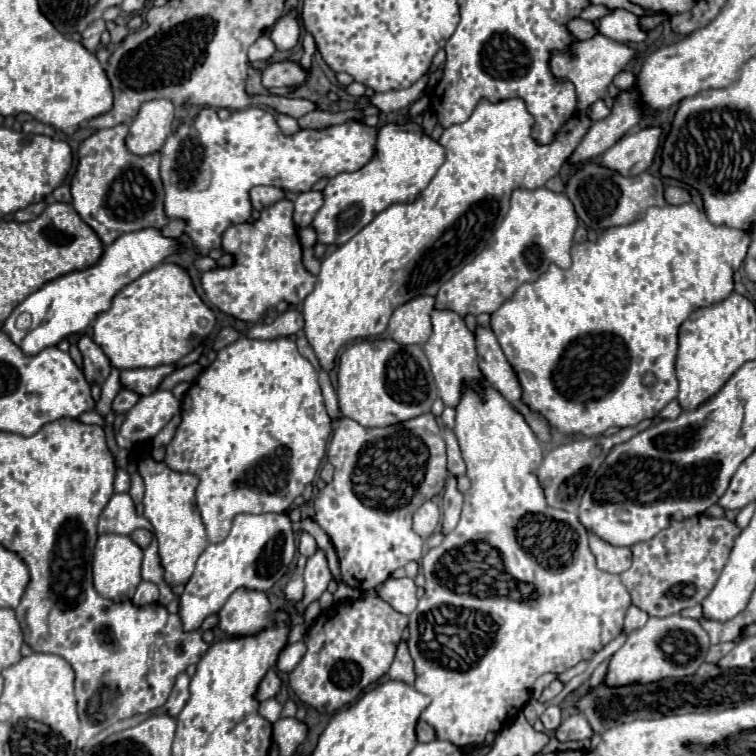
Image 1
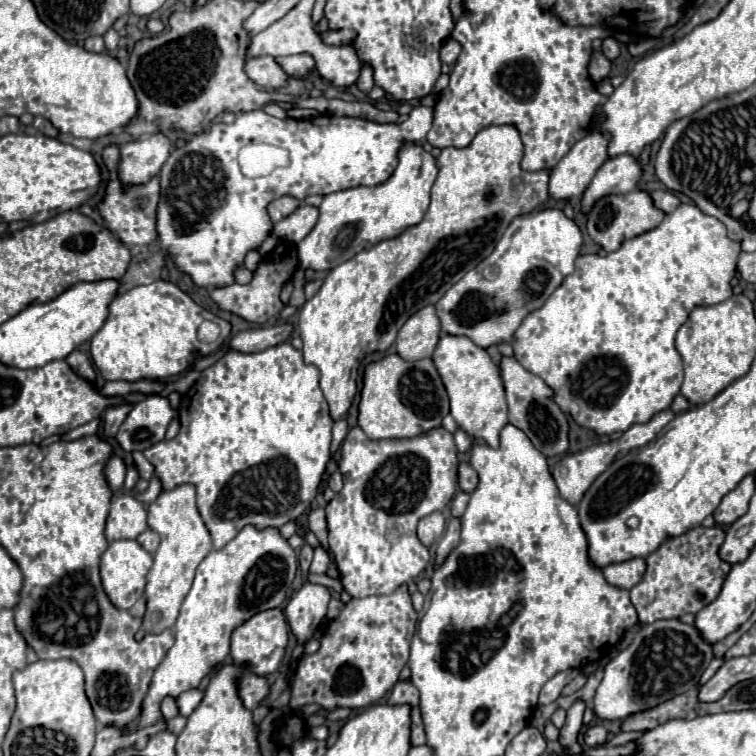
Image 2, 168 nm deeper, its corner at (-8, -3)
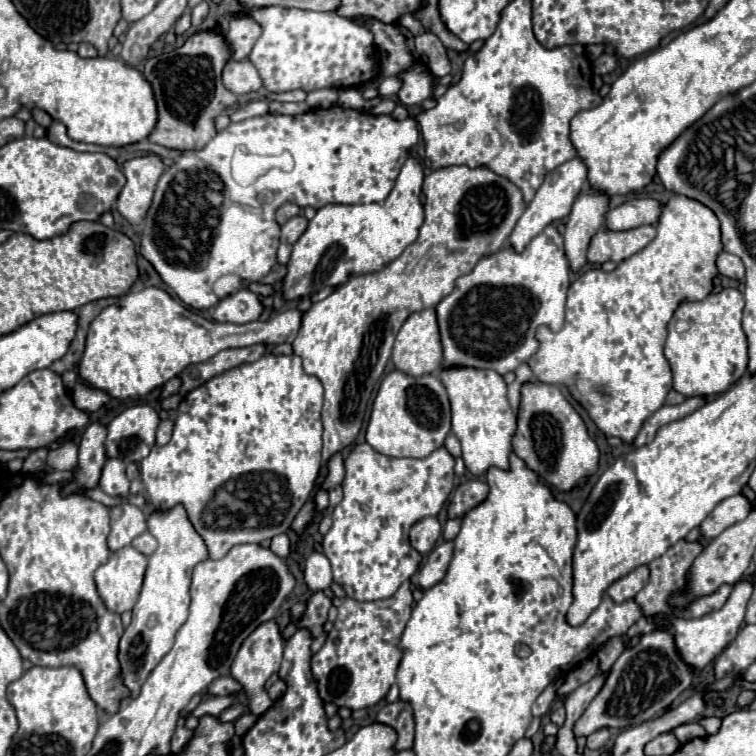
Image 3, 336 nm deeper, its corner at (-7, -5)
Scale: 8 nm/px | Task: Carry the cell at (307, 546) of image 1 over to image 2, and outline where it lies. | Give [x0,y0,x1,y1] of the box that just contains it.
[310,547,330,573]

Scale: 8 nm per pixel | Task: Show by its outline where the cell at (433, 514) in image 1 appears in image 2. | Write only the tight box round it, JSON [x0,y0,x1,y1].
[418,513,446,547]

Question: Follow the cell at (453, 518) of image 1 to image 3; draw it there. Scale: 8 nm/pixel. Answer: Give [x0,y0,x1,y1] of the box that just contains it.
[419,541,453,589]

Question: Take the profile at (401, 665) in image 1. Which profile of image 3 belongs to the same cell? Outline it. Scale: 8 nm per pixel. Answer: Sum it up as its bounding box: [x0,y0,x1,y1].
[377,701,415,751]

